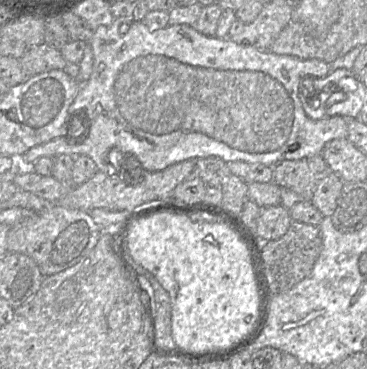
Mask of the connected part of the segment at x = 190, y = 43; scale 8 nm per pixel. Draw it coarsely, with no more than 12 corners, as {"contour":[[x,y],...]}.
{"contour":[[115,18],[41,157],[273,167],[347,138],[323,60]]}

